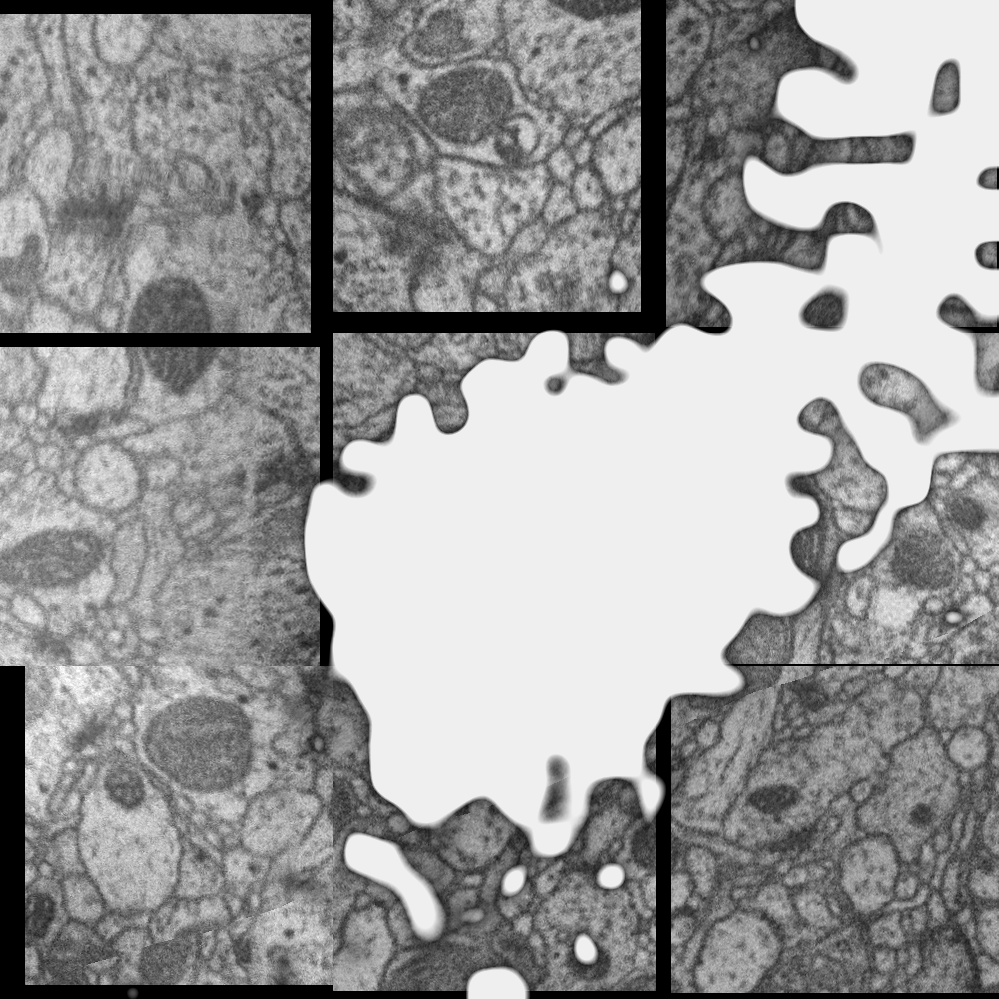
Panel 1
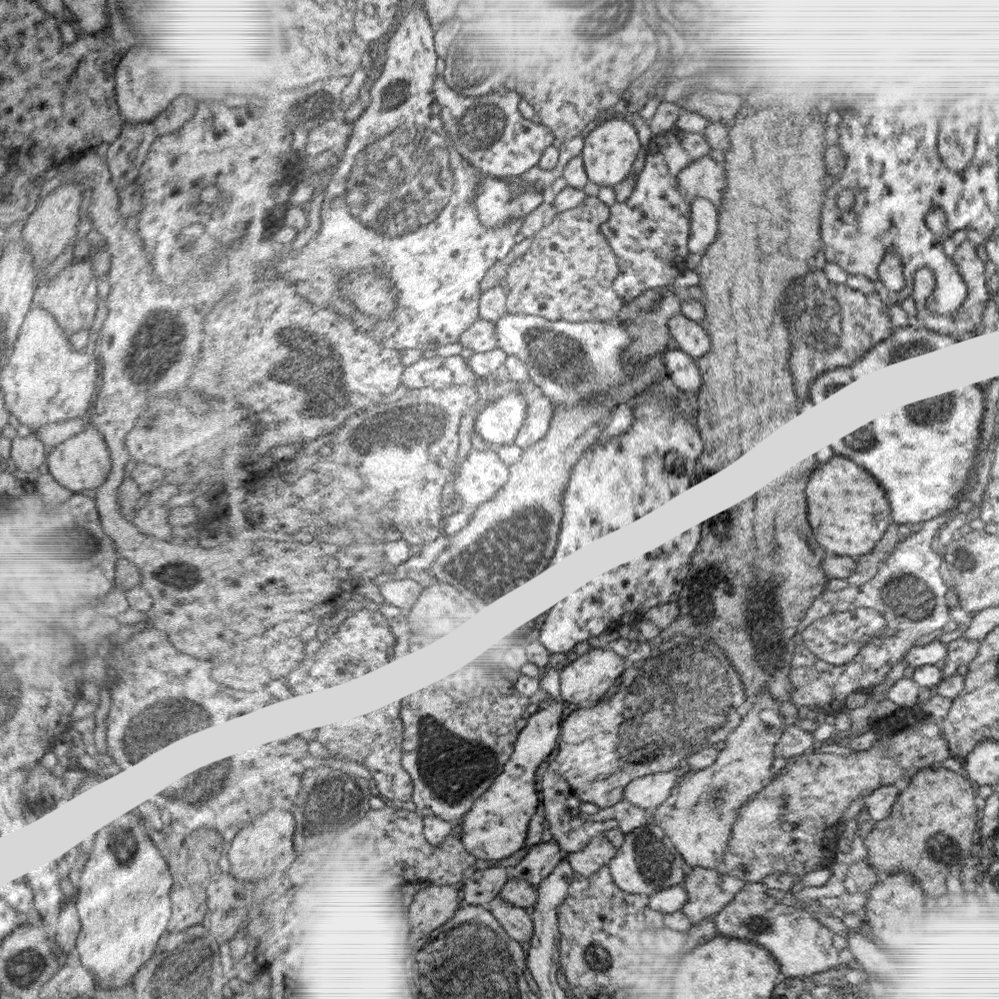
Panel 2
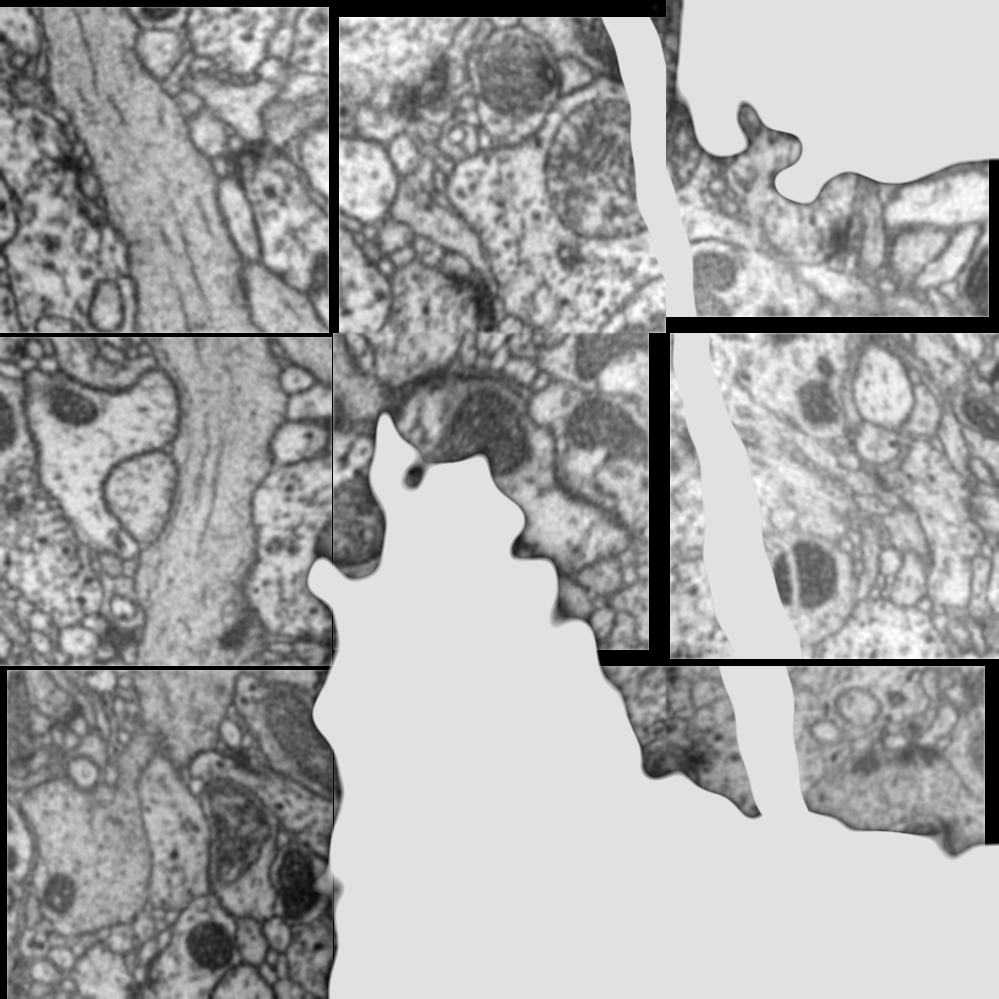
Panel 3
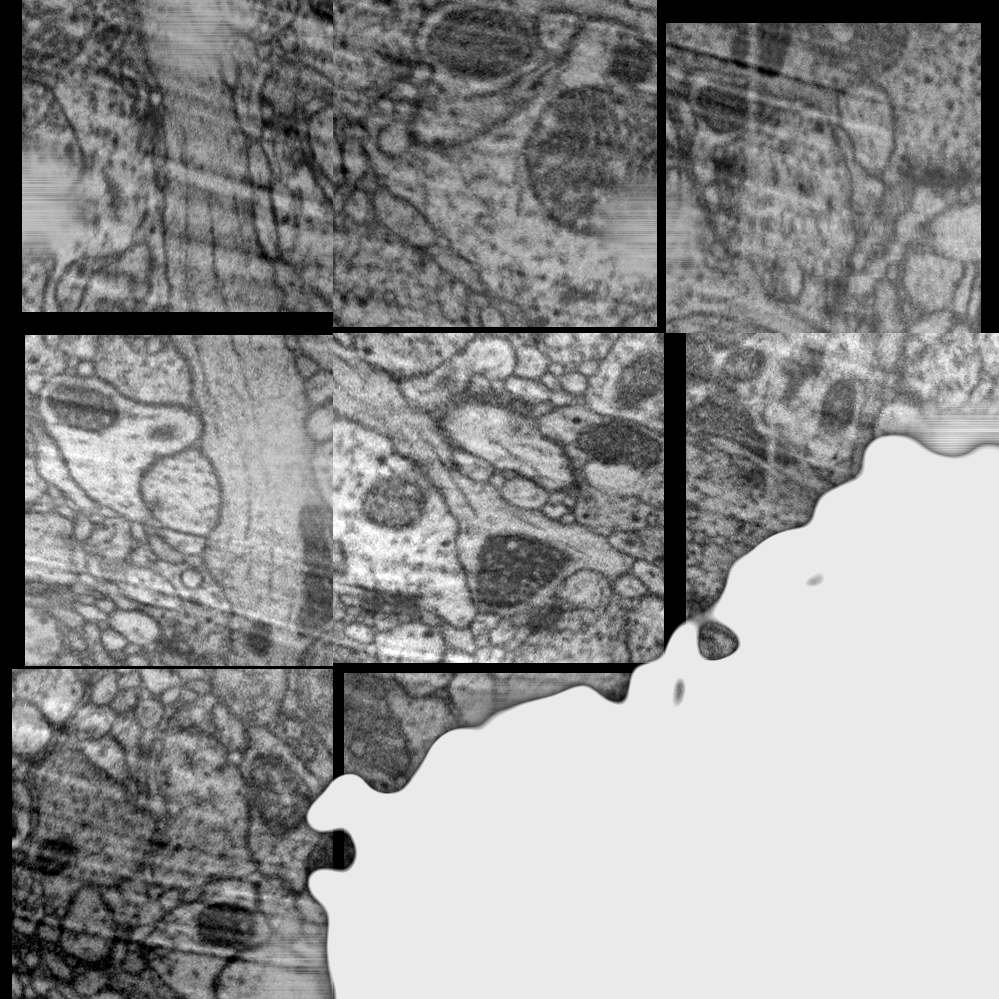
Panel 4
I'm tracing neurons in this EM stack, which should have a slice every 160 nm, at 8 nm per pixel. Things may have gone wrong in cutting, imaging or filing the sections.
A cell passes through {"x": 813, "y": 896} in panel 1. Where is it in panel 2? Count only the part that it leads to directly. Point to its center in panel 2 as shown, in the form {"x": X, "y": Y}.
{"x": 876, "y": 961}

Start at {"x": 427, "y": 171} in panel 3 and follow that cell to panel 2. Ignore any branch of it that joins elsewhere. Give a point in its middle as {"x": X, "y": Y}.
{"x": 542, "y": 218}

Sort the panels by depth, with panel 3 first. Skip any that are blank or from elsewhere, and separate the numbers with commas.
3, 4, 2, 1

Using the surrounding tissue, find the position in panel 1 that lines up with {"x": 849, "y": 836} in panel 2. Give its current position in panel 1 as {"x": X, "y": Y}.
{"x": 831, "y": 813}

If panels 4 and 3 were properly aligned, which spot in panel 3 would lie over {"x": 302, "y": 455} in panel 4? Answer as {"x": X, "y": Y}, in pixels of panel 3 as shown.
{"x": 262, "y": 476}

